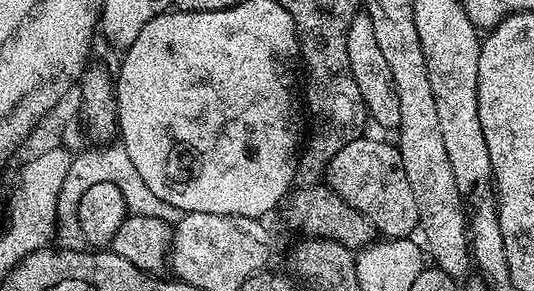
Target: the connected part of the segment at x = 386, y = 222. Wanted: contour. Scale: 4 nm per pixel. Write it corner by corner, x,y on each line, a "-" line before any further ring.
361,138
346,142
334,158
330,158
326,173
327,187
332,188
354,210
358,210
384,238
408,238
417,231
420,215
418,202
414,202
414,190
406,178
406,166
402,166
399,147
387,144
384,140

